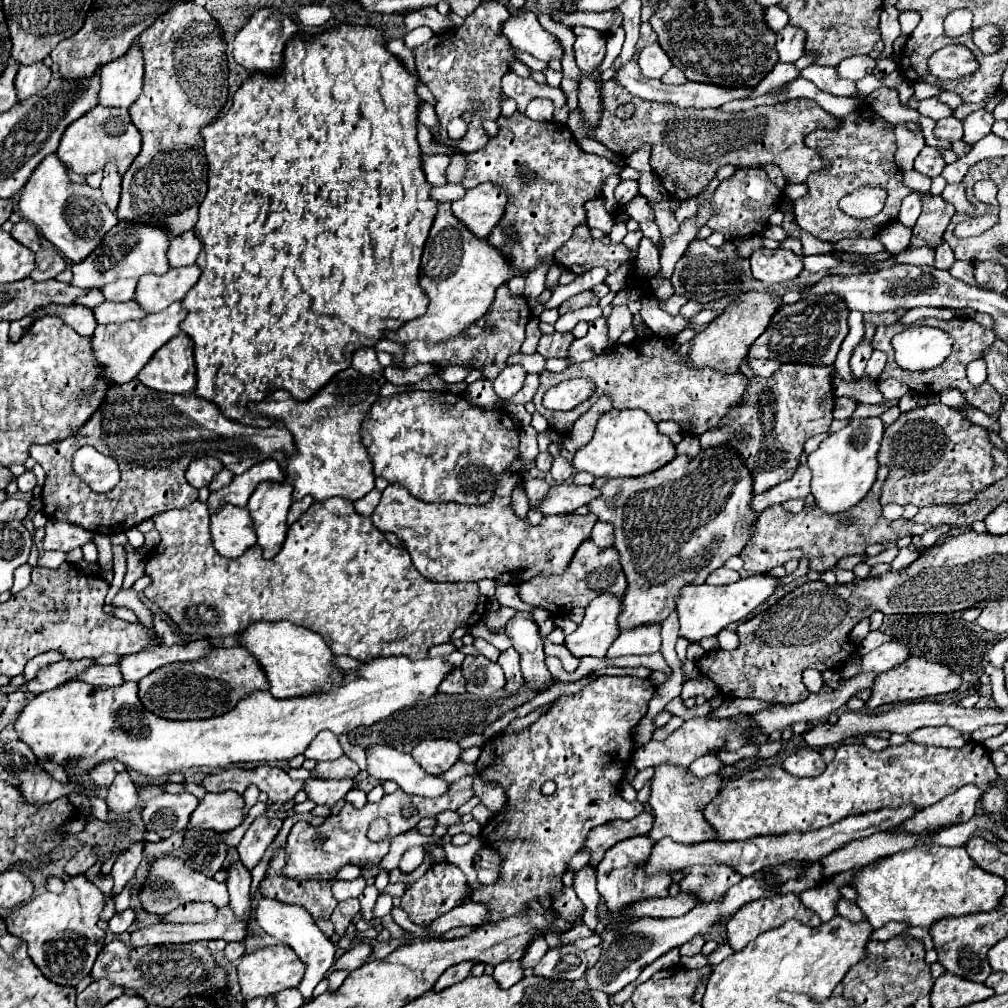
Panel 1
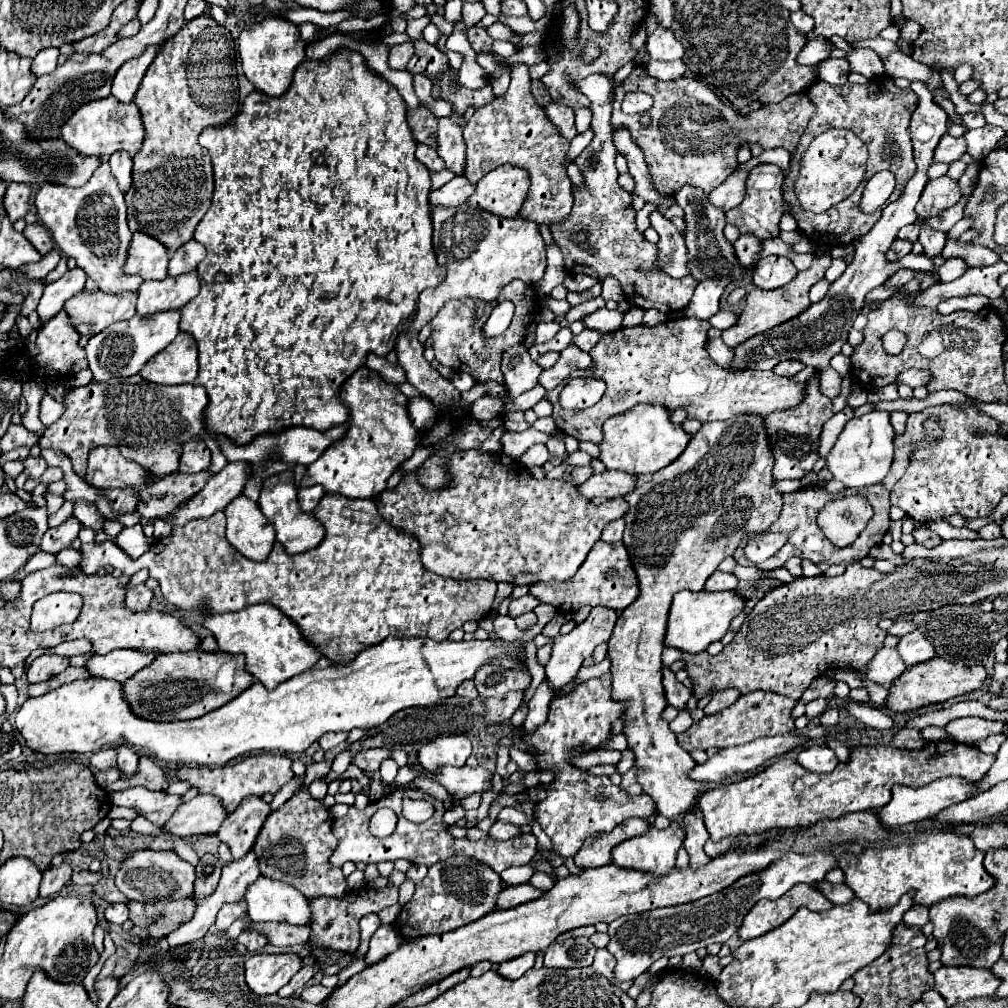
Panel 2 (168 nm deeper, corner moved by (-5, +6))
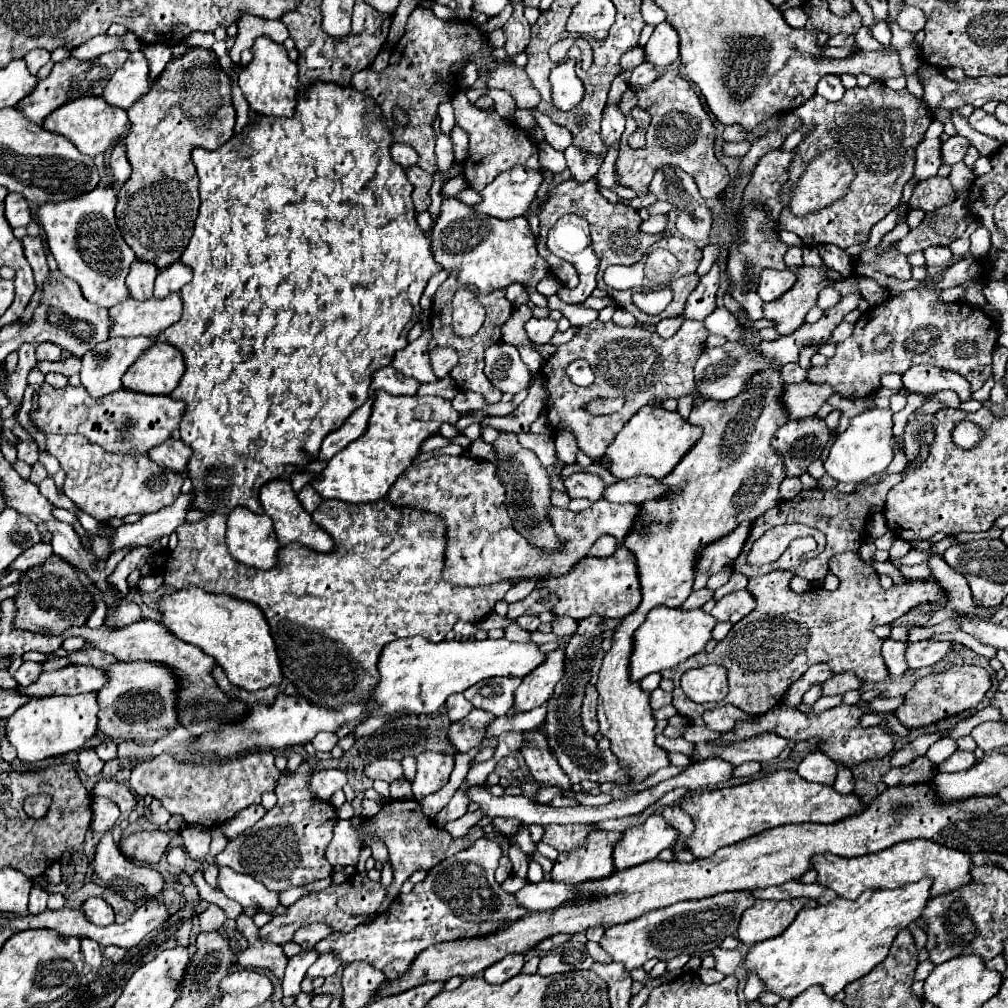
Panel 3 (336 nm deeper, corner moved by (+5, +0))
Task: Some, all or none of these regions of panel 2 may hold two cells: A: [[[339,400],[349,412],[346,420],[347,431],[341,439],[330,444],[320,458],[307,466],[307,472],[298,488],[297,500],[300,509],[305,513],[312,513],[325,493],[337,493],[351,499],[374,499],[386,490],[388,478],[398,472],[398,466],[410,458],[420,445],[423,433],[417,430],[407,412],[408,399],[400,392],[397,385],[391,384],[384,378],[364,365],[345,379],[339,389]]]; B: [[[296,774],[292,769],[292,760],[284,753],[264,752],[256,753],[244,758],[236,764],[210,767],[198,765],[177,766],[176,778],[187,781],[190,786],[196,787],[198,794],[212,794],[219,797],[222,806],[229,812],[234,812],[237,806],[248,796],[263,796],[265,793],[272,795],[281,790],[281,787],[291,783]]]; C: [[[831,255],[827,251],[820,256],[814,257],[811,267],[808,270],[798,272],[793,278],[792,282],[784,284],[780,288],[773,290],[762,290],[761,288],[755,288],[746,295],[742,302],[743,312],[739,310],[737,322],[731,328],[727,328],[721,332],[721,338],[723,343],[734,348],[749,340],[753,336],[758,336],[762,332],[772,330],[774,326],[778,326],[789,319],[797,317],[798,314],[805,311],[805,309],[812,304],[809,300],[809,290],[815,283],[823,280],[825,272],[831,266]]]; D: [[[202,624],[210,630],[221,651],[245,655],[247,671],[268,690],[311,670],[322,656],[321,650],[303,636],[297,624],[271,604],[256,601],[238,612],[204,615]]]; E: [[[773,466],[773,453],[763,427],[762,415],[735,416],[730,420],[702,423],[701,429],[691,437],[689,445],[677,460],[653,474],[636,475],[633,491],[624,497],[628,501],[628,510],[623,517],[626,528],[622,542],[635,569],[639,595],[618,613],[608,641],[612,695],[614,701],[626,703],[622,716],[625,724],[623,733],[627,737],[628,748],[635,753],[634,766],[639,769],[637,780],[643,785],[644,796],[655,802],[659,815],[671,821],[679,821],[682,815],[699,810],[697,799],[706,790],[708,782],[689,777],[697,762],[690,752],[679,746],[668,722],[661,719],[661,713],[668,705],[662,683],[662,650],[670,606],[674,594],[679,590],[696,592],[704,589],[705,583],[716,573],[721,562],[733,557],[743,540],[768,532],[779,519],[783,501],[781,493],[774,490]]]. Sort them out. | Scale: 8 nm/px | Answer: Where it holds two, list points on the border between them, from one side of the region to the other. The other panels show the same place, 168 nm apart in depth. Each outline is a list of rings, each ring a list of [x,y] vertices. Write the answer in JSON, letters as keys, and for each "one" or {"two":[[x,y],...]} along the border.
{"A":{"two":[[298,489],[318,484],[326,492]]},"B":"one","C":"one","D":"one","E":"one"}

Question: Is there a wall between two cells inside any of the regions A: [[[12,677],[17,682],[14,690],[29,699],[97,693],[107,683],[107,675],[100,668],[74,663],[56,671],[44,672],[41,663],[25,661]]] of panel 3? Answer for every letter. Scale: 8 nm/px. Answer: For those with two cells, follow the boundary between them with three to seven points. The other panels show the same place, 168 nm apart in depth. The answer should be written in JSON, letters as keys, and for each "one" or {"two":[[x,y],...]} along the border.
{"A":{"two":[[43,671],[32,683],[25,686],[17,685]]}}

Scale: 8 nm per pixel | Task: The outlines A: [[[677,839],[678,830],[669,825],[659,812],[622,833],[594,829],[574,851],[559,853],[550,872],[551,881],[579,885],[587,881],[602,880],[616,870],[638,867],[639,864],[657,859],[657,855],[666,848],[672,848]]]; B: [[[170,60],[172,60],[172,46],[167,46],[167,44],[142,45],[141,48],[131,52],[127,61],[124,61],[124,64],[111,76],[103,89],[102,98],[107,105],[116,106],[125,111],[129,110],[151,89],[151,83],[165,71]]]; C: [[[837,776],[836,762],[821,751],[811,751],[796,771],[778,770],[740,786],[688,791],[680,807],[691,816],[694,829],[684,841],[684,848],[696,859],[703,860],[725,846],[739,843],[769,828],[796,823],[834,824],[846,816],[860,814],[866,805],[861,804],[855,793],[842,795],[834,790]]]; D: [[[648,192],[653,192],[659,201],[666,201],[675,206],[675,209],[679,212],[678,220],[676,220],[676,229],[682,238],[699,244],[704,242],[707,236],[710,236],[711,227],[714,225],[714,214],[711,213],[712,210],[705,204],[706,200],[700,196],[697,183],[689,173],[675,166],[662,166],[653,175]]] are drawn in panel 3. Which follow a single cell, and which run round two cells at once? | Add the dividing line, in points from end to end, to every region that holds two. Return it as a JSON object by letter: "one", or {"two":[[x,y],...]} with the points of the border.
{"A":{"two":[[622,833],[612,849],[612,859],[616,869]]},"B":{"two":[[144,45],[142,51],[146,60],[150,83]]},"C":{"two":[[795,771],[808,781],[818,781],[833,787]]},"D":"one"}

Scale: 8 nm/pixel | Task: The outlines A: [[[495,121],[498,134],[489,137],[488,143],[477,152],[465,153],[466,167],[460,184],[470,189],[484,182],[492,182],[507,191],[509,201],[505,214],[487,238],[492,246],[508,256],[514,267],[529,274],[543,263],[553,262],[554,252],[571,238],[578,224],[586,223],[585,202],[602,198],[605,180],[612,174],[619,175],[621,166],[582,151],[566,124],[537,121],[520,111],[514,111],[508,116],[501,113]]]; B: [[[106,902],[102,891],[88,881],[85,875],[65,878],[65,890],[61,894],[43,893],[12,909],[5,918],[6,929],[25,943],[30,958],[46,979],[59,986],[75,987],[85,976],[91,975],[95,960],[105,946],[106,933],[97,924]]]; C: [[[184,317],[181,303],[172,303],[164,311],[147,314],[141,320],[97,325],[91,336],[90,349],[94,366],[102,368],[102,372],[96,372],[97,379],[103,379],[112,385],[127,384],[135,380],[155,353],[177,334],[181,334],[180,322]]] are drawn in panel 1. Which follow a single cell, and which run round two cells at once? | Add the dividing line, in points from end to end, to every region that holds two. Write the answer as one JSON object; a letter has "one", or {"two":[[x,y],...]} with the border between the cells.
{"A":"one","B":"one","C":"one"}

